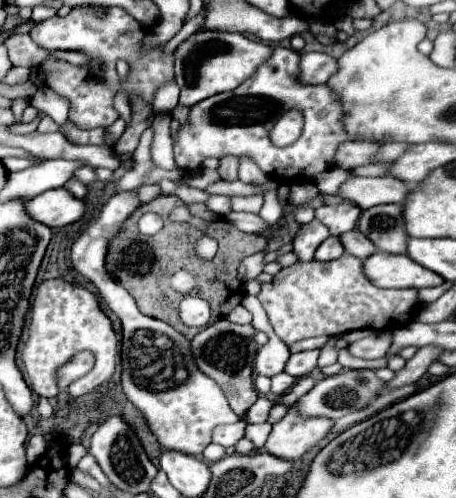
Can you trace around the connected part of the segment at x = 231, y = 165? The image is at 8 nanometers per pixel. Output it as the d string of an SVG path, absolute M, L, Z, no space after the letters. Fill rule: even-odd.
M220 158L220 166L218 166L218 174L224 180L236 180L238 178L238 158Z

